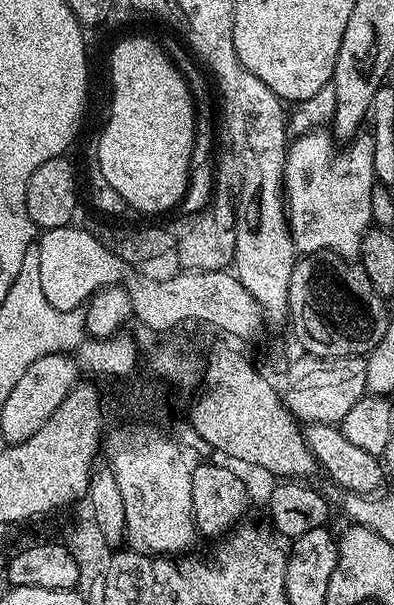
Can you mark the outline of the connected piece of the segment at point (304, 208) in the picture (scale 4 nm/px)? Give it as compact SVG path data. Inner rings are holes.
M324 129L297 135L287 144L284 156L284 197L292 240L301 256L312 255L316 251L332 251L349 261L359 256L364 235L373 226L370 197L372 187L378 183L376 159L372 156L378 150L378 144L371 134L367 134L357 135L345 146L348 148L340 152L332 148L333 136Z

